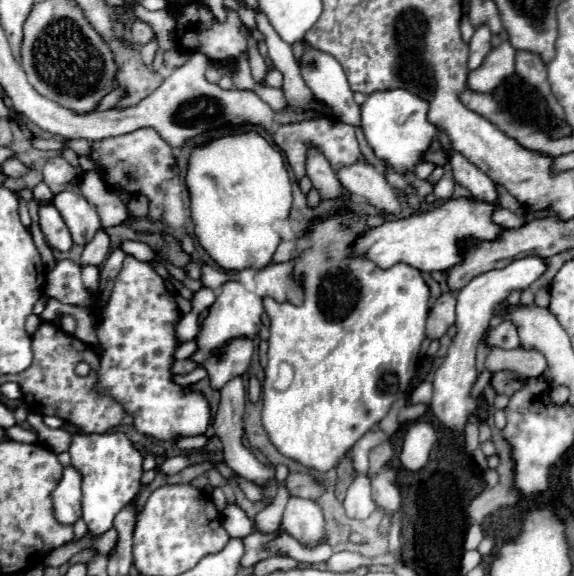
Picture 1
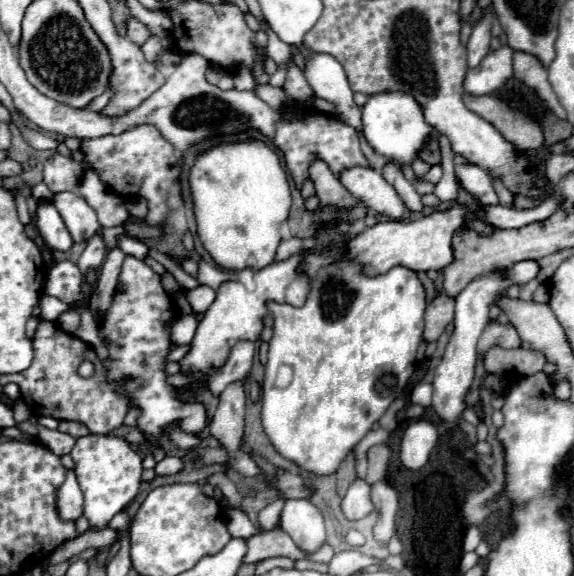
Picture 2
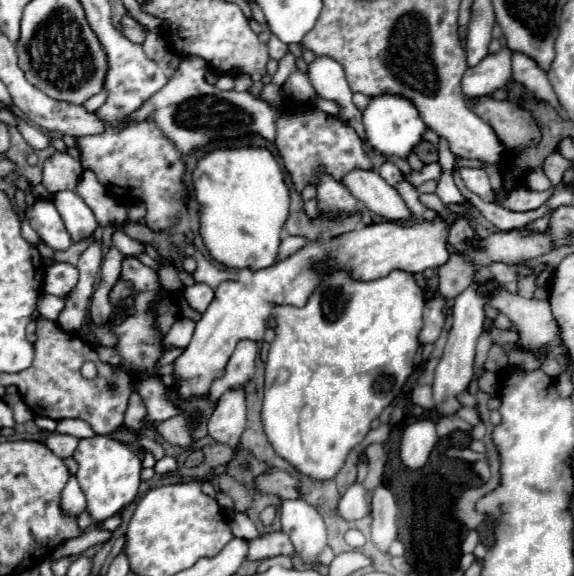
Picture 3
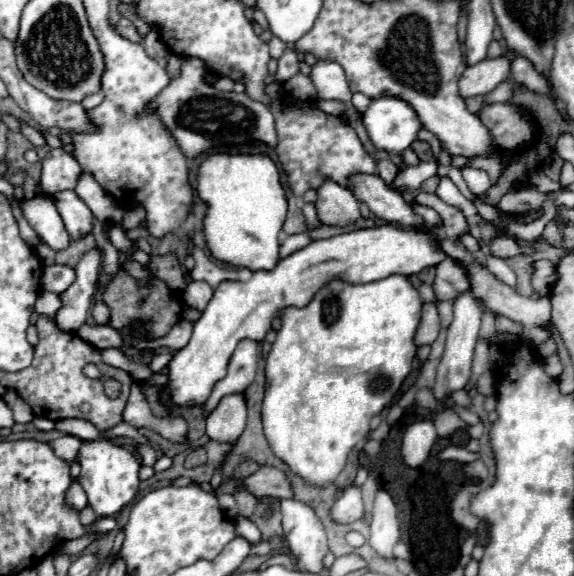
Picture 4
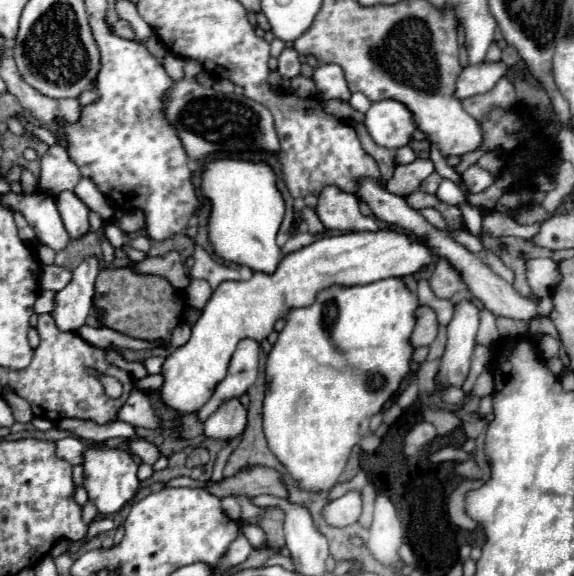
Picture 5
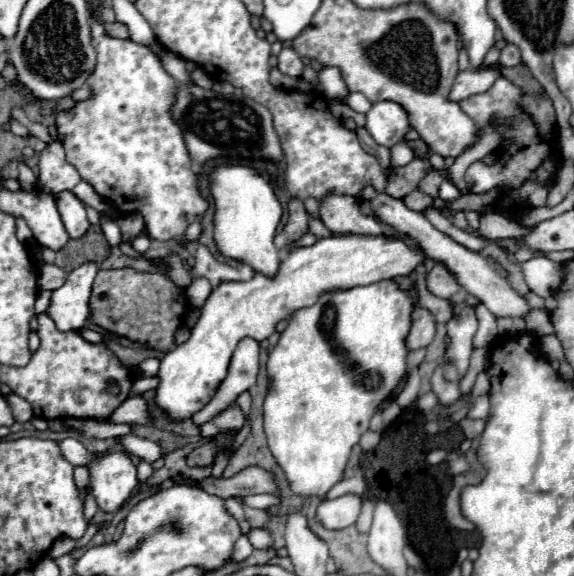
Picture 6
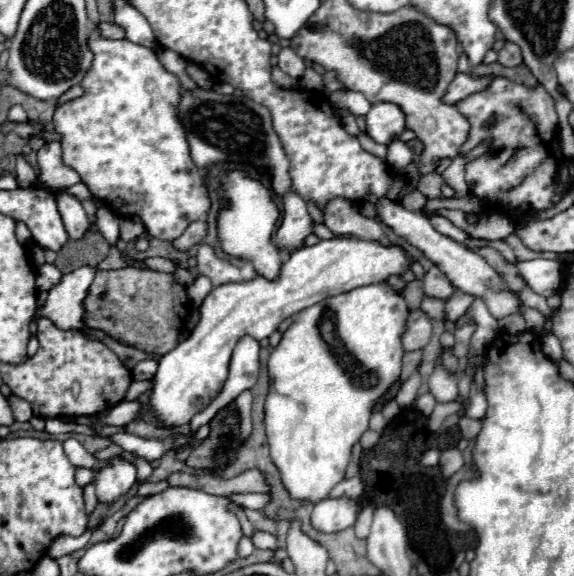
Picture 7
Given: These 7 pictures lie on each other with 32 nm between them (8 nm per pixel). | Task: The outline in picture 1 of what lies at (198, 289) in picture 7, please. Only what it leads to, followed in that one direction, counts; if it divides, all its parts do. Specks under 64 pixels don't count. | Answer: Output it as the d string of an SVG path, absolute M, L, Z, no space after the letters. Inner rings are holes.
M200 288L198 292L194 292L194 298L192 298L192 308L196 312L202 312L202 310L208 310L212 306L212 302L216 300L216 294L210 290L210 288Z

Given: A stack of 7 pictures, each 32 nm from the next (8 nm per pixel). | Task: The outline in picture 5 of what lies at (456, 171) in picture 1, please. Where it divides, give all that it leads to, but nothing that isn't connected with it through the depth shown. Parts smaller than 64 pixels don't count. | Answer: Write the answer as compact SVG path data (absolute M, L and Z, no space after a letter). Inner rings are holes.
M470 166L464 174L462 174L466 186L470 192L484 192L488 186L492 186L496 182L494 176L490 176L490 172L486 172L484 168L480 166Z

